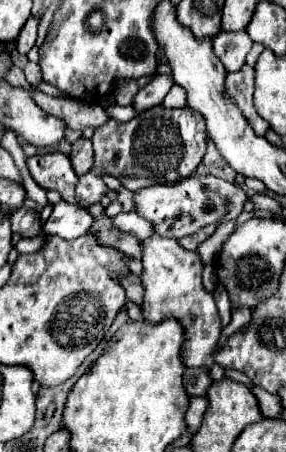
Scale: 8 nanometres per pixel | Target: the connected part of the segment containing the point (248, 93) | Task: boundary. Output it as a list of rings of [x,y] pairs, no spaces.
[[[244,64],[238,72],[228,72],[224,80],[224,92],[228,98],[236,102],[240,112],[246,116],[248,124],[252,126],[256,136],[266,136],[270,126],[262,120],[262,116],[256,112],[252,104],[252,92],[254,92],[254,68]]]

